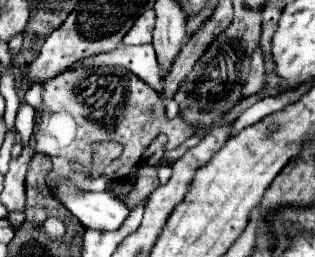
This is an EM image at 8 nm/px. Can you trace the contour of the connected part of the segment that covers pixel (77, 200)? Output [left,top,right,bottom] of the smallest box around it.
[52,183,130,231]

